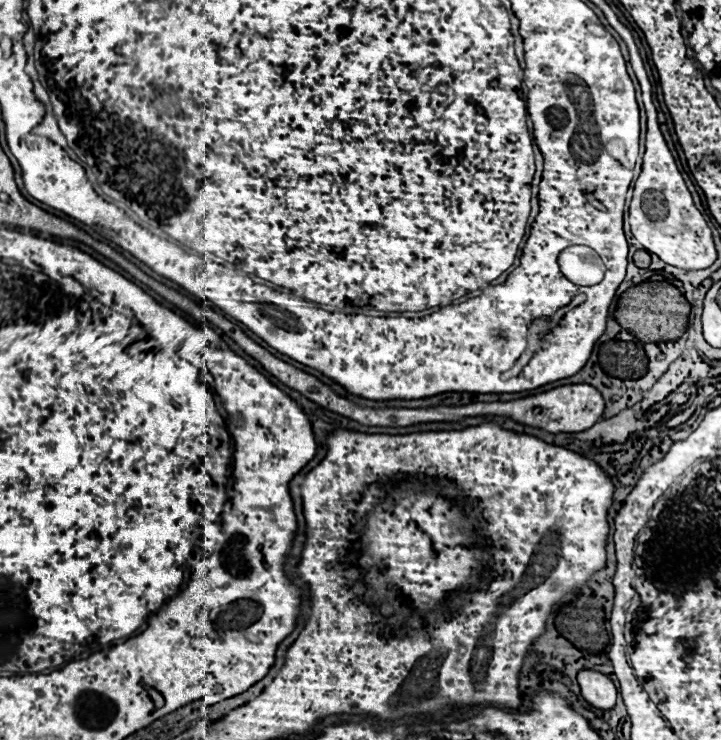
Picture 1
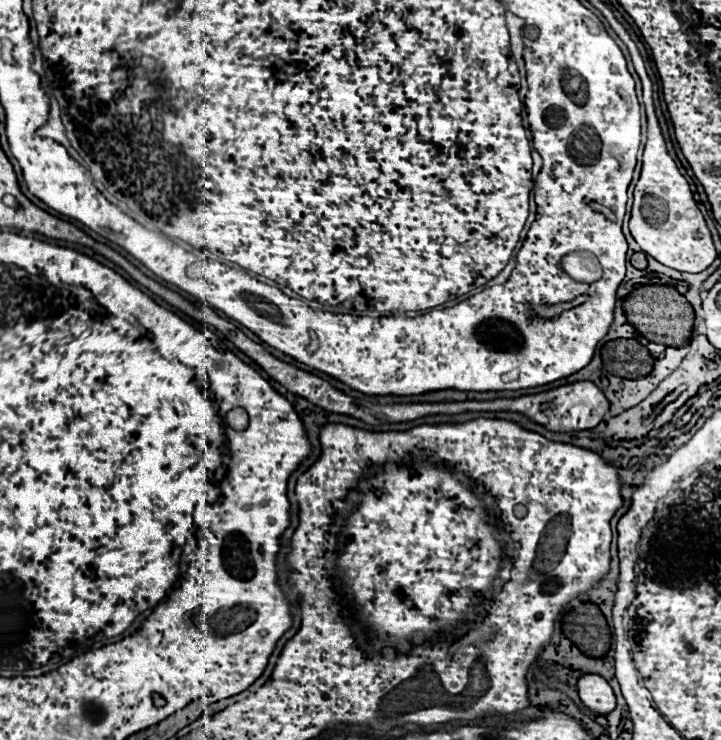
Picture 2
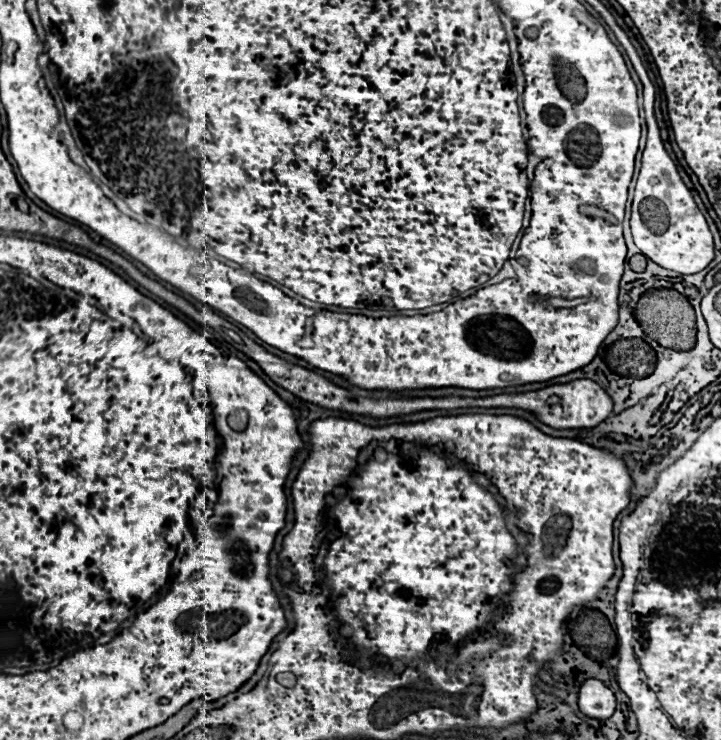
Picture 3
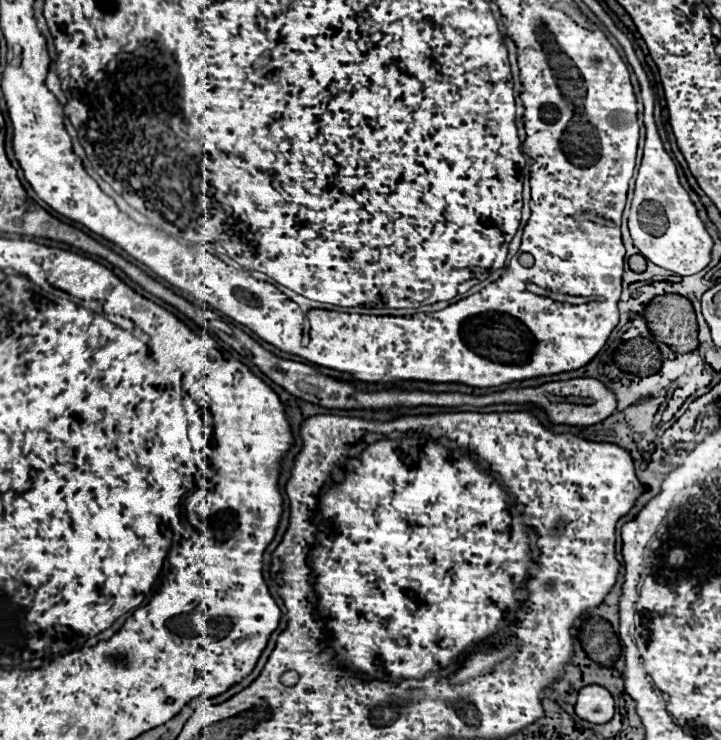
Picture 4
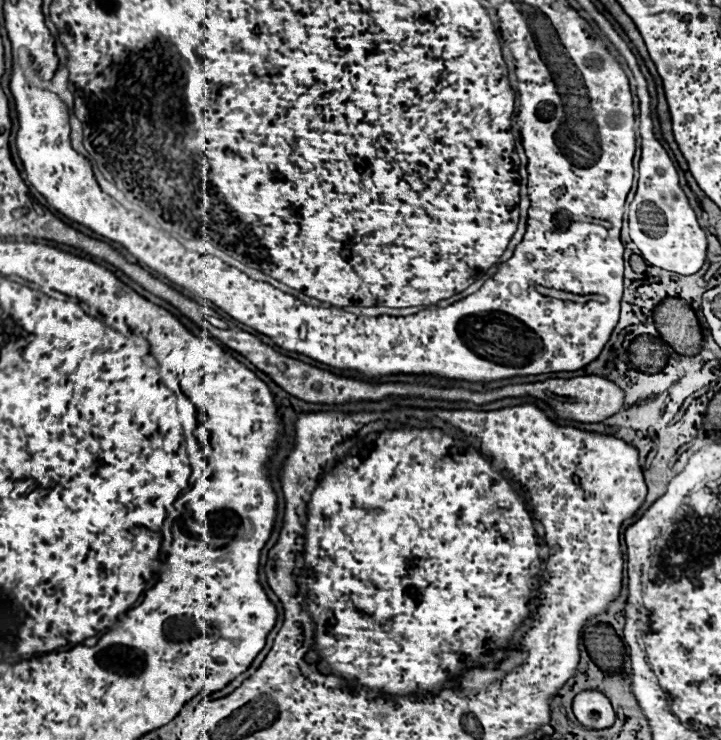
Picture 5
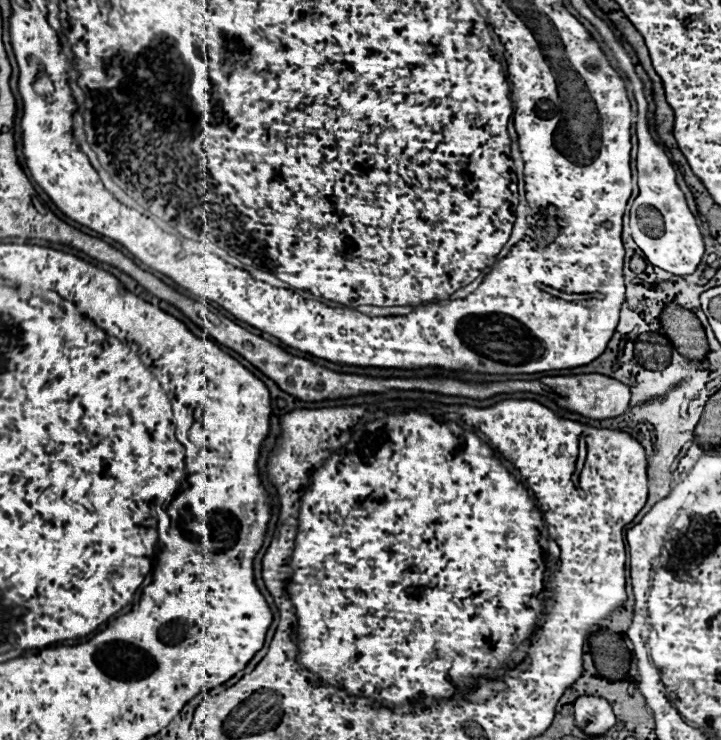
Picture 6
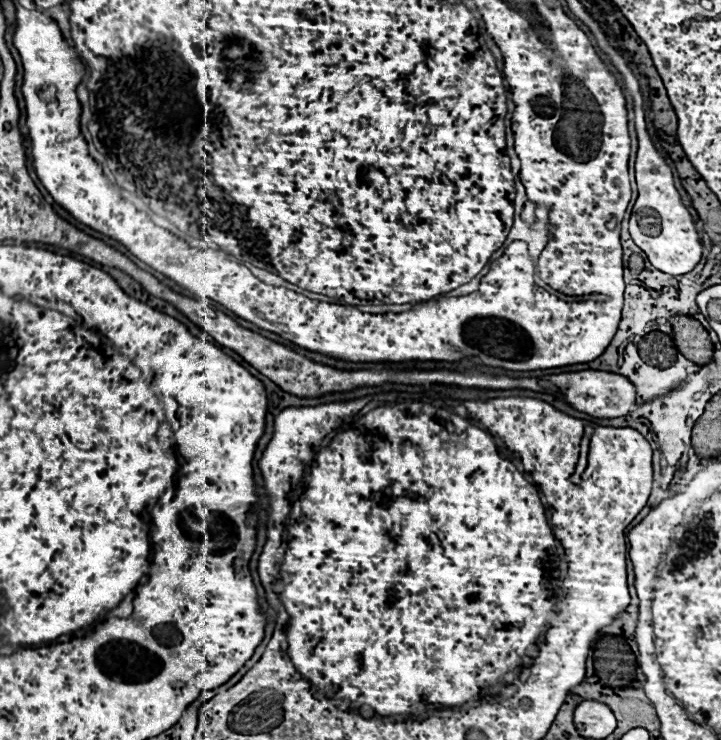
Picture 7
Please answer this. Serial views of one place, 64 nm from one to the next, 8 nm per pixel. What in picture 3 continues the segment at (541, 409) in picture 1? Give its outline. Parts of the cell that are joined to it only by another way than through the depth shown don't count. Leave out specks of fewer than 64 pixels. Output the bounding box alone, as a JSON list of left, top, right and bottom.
[520,378,612,430]

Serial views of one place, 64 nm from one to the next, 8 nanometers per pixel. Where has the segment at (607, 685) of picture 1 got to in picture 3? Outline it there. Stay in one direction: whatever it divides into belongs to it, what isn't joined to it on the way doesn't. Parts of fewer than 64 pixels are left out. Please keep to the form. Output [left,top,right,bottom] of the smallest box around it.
[578,678,616,720]

